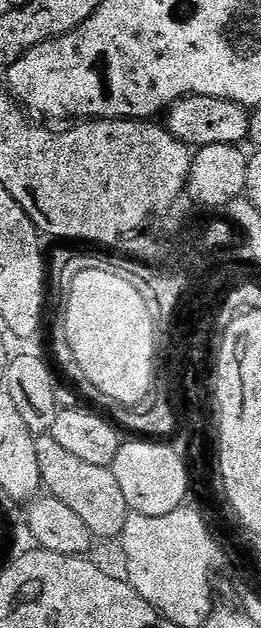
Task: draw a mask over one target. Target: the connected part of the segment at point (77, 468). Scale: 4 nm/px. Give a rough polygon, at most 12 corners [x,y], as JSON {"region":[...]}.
{"region":[[36,437],[44,491],[94,537],[120,537],[131,515],[112,467]]}

